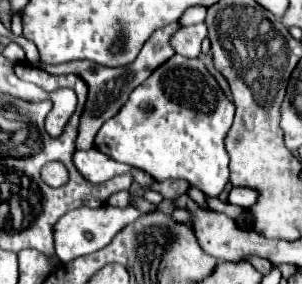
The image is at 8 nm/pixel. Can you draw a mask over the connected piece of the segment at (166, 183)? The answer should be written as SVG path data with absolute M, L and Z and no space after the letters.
M153 180L153 184L151 184L151 190L159 192L163 198L171 198L171 200L185 194L187 188L189 188L189 182L185 182L185 180L163 180L163 182Z

